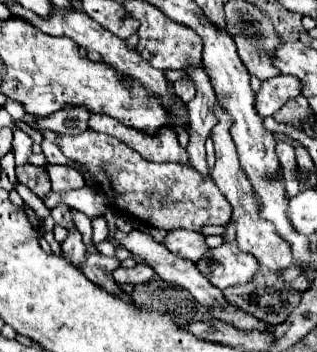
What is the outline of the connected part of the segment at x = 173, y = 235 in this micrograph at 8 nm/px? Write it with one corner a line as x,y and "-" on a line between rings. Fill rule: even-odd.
176,229
166,235
164,245
178,257
188,259
188,261
198,261
206,253
210,253
210,247
206,245
206,237
202,233
186,231
186,229

